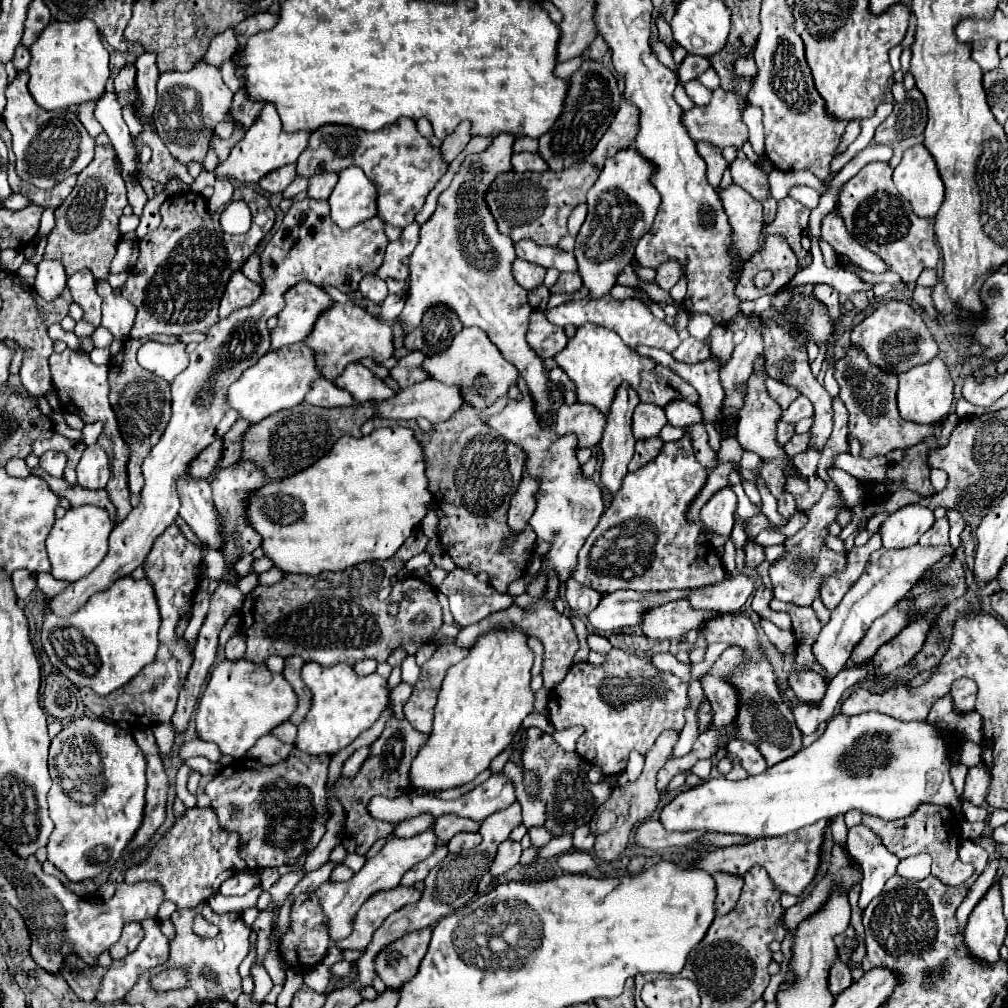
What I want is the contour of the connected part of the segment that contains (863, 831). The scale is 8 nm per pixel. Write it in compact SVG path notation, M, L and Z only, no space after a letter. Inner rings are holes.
M863 824L849 828L847 850L859 862L865 874L861 882L861 898L859 898L859 908L863 910L875 896L879 896L889 876L895 874L899 858L893 856L883 846L881 838L873 830L865 828Z

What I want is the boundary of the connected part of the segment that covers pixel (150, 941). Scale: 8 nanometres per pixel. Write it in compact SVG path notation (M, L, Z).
M159 918L143 920L141 926L145 930L145 938L141 940L141 944L133 954L109 966L109 972L105 974L101 988L97 992L97 1000L101 1002L123 1000L145 970L159 966L167 960L169 940L159 930Z

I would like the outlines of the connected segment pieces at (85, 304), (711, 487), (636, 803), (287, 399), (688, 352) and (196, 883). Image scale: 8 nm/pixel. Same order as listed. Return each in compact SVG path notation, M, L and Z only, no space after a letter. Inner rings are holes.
M82 269L73 278L67 280L67 286L71 290L73 302L79 304L85 312L85 320L91 322L96 328L101 324L102 298L97 294L95 279L91 272Z
M727 462L727 464L719 464L709 476L707 476L707 482L701 490L701 494L697 496L697 500L693 502L691 510L689 510L689 520L693 522L699 522L699 508L711 498L711 494L715 494L719 488L725 488L727 486L727 476L733 468L733 462Z
M663 732L657 738L655 746L649 750L649 754L645 758L645 768L643 768L639 780L633 782L633 784L625 784L623 788L615 788L611 798L595 812L593 820L589 822L589 828L595 834L593 850L595 850L597 858L601 858L601 860L615 860L625 850L631 830L637 828L637 824L641 824L641 820L649 820L651 814L655 812L655 808L659 804L659 796L661 796L657 792L657 788L655 788L655 774L665 764L665 760L671 754L677 738L679 738L679 734L675 734L675 732Z
M305 344L285 346L279 348L279 352L267 352L257 364L247 368L241 378L233 382L233 386L229 386L229 404L239 412L241 418L255 424L279 410L287 410L301 404L305 394L309 392L311 382L317 378L321 378L321 374L315 366L315 352L309 350L309 346Z
M689 338L689 340L683 340L681 346L673 352L673 358L679 360L679 362L687 362L687 364L693 364L693 362L703 362L707 360L711 354L711 340L695 340L695 338Z
M193 808L175 820L141 864L125 870L125 882L137 884L143 880L157 880L165 890L165 900L175 902L179 910L193 908L217 894L217 888L233 876L233 872L245 870L245 862L237 856L237 846L239 834L221 830L213 808Z

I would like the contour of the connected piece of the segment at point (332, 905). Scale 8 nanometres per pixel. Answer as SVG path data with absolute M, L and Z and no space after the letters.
M433 828L413 836L413 838L391 838L387 840L387 844L381 848L381 852L373 858L369 858L365 862L365 866L347 882L335 882L335 880L327 880L323 886L317 888L317 896L321 902L321 908L327 916L327 932L331 938L331 944L335 944L337 940L349 938L353 932L353 918L359 912L359 908L363 906L363 902L379 892L379 890L389 890L399 886L399 880L403 878L403 874L413 868L417 862L429 858L429 854L437 848L437 836L433 832Z

